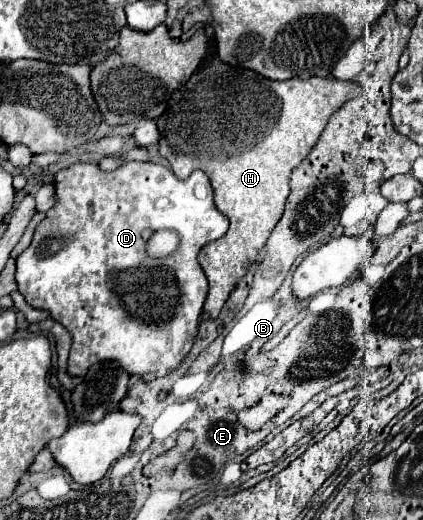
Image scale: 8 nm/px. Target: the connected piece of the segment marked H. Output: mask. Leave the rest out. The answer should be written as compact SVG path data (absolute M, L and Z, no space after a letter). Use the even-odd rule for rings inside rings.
M215 59L207 67L195 71L191 79L171 95L167 109L157 119L161 135L159 153L171 163L177 177L189 177L193 169L205 171L215 191L217 209L229 217L229 231L199 251L199 263L209 281L209 293L205 299L205 313L209 317L219 315L229 293L235 289L235 283L245 275L249 265L255 263L257 253L263 249L273 227L281 219L289 195L291 169L309 155L327 119L343 103L361 93L363 87L357 81L337 81L335 77L293 77L287 81L271 81L251 69L231 67L221 59Z

